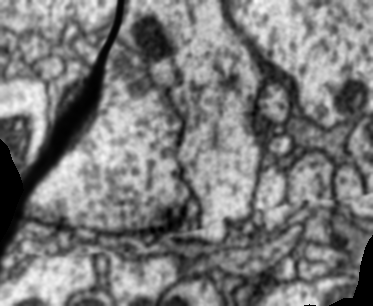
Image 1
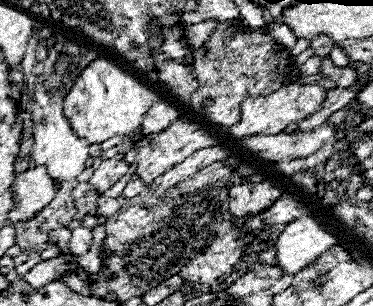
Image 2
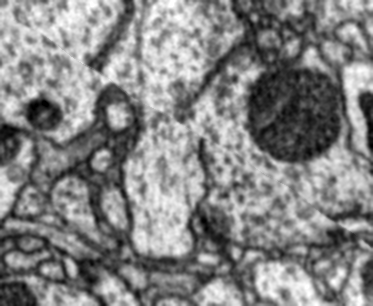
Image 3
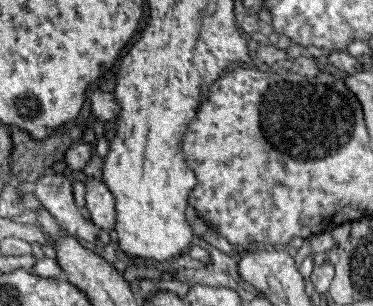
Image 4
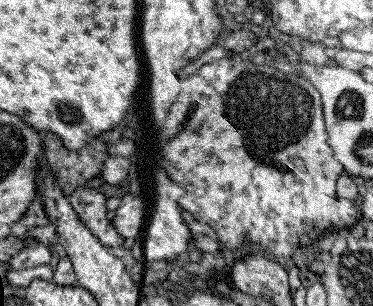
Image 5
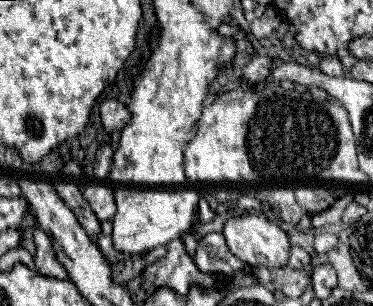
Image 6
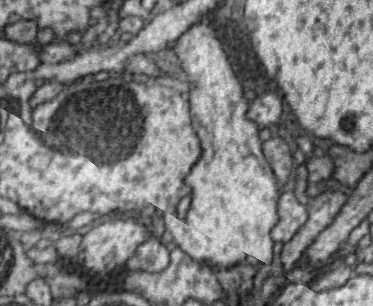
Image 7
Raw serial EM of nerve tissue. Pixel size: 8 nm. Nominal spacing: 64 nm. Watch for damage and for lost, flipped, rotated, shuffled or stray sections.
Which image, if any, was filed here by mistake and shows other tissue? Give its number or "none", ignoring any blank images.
2

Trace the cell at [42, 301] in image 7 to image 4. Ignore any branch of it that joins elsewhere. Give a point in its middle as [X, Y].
[322, 277]

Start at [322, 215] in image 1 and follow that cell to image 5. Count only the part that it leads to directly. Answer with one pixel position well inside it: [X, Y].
[36, 255]

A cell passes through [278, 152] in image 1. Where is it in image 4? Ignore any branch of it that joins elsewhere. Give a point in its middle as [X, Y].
[78, 157]

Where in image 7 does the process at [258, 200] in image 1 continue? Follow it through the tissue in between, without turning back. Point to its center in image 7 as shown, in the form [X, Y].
[292, 215]

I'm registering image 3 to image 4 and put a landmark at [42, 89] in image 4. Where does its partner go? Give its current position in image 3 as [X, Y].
[60, 98]

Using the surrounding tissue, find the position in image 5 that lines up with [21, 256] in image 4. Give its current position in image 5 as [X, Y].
[41, 265]

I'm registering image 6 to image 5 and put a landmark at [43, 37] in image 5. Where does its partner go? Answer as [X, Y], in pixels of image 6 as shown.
[15, 39]

